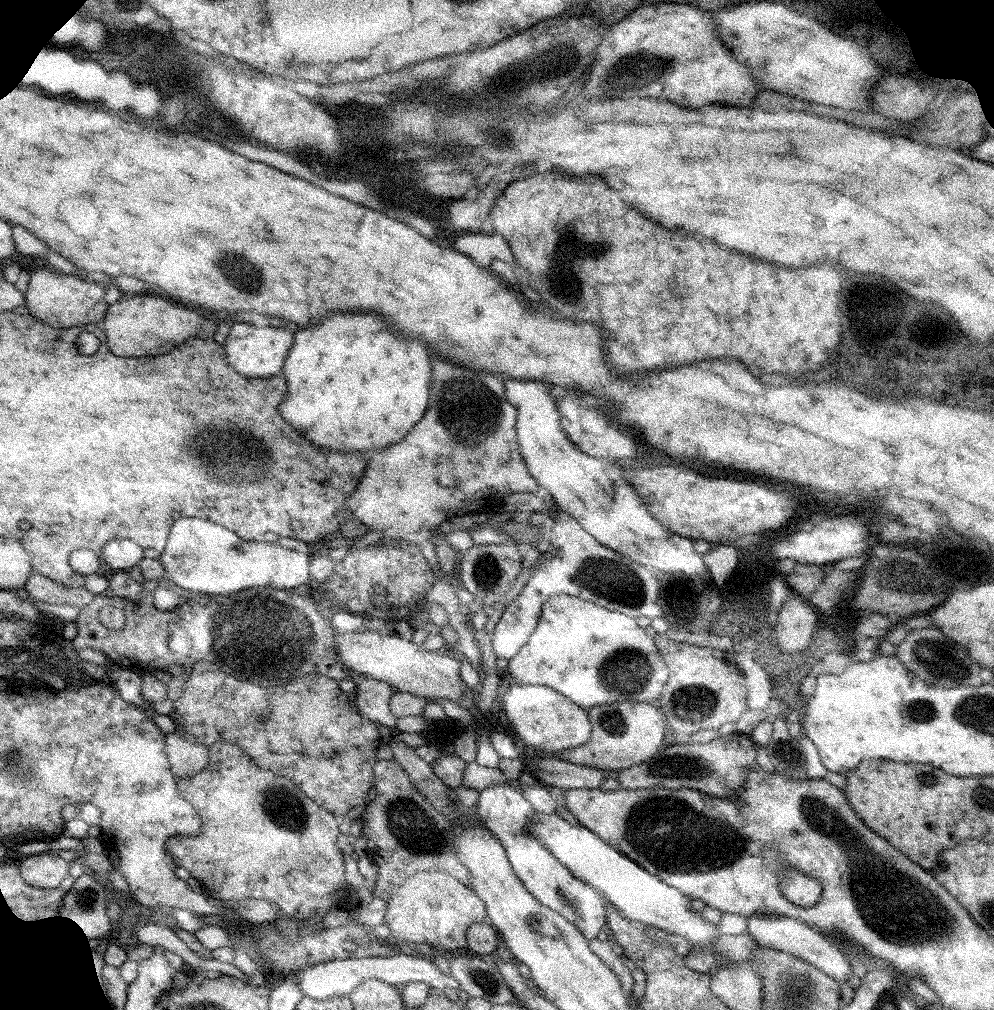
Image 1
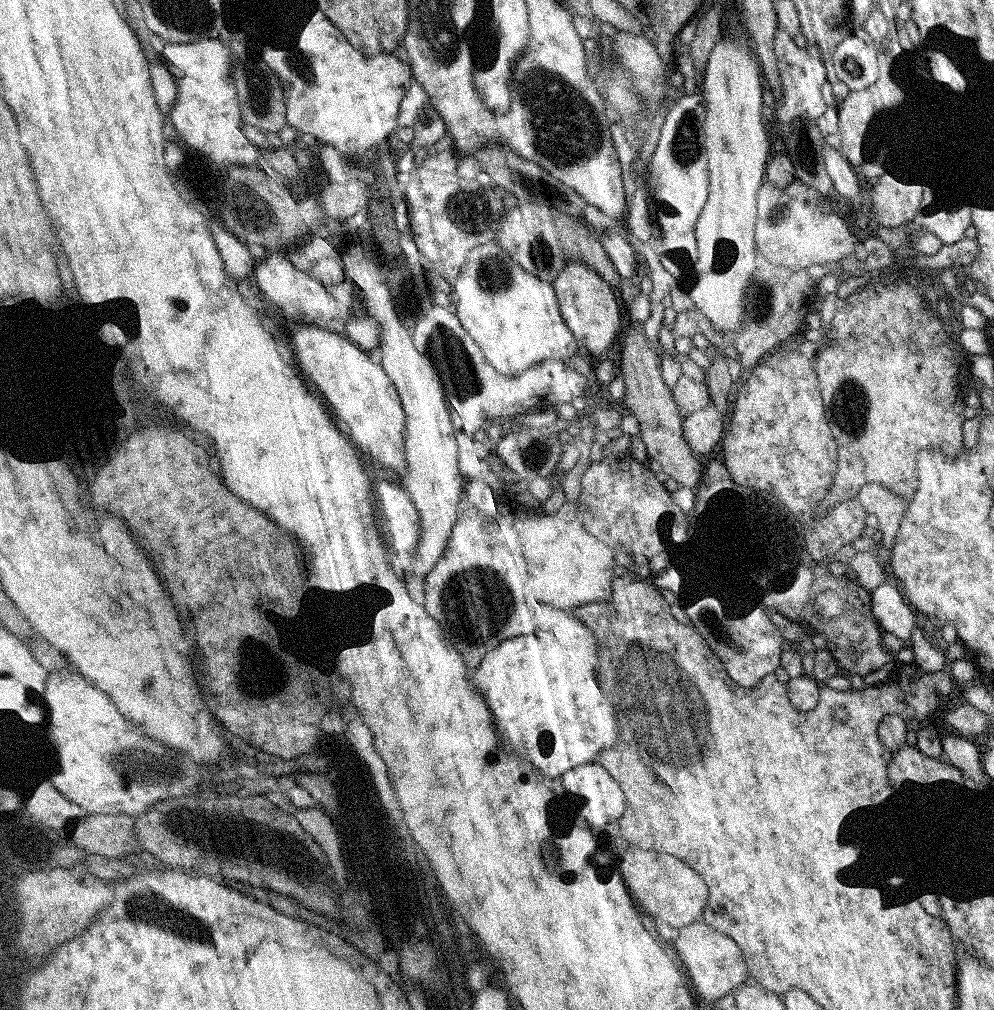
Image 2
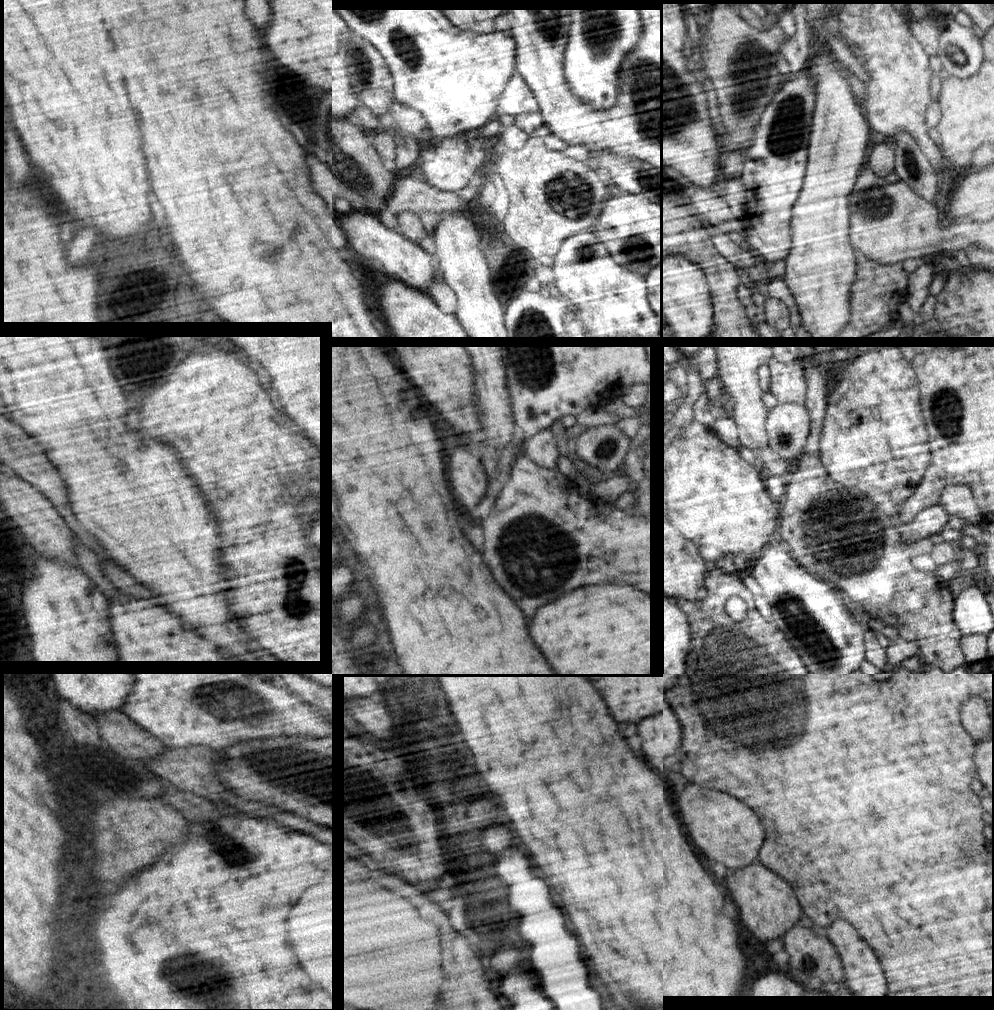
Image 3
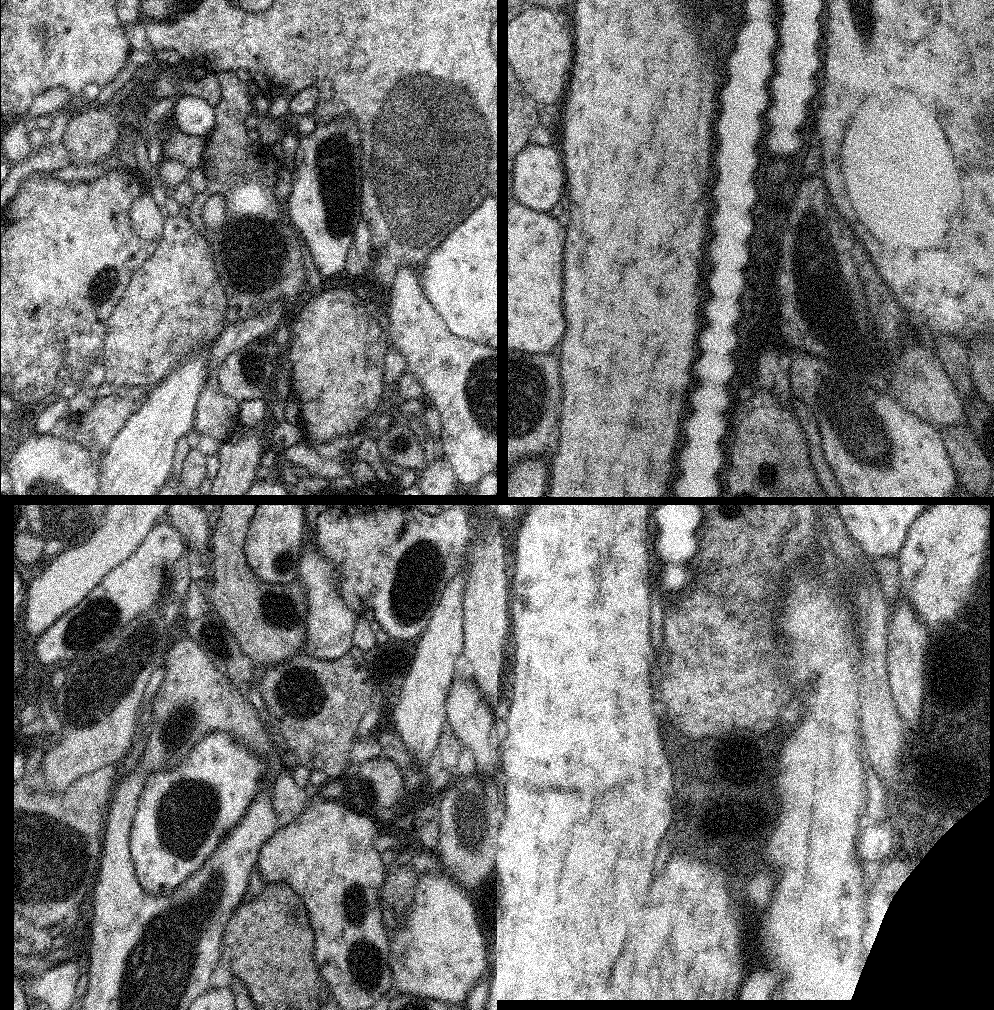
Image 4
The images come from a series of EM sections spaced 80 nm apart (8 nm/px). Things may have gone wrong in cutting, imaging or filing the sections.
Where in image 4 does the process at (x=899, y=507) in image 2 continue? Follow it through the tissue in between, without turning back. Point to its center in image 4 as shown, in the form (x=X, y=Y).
(x=146, y=219)

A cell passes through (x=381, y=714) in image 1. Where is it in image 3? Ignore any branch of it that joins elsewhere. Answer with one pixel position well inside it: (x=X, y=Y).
(x=787, y=428)

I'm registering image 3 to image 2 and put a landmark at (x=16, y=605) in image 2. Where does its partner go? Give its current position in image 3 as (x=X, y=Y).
(x=69, y=518)

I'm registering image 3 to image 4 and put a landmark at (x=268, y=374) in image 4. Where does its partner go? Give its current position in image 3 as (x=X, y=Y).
(x=765, y=442)

